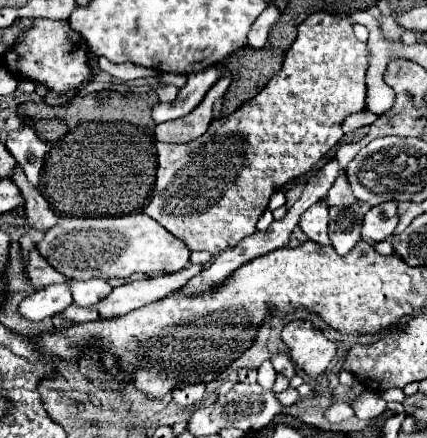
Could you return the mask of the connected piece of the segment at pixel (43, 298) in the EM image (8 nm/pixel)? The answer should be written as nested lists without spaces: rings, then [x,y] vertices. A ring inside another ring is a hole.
[[[63,283],[63,285],[39,289],[37,293],[25,297],[19,303],[17,313],[29,321],[41,323],[45,317],[53,317],[55,313],[63,311],[71,303],[73,303],[73,299],[69,295],[69,287],[67,287],[67,283]]]

